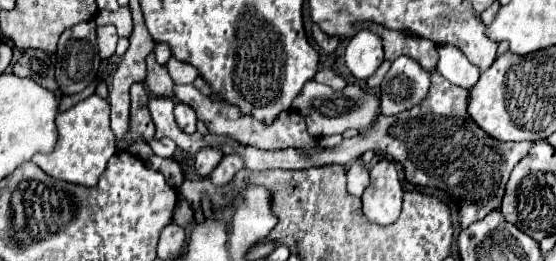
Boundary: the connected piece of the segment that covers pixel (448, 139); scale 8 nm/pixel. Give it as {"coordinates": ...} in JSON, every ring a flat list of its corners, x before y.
{"coordinates":[[370,23,368,29,378,33,384,39,384,55,386,59,396,59,400,55,410,55,422,63,428,71,432,71,432,87,428,91,428,97,416,105,410,111,402,111,400,115,386,117,380,115,370,131,362,131,358,137,344,139,334,149,314,149,314,151,300,151,300,149,280,149,280,151,260,151,256,147,244,147,236,143,230,137,224,135,200,135,200,133,184,133,176,119,174,119,174,101,172,99,160,99,152,97,148,107,156,125,156,137,170,137,184,153,196,155,202,147,218,147,222,155,242,155,244,165,248,169,308,169,314,165,328,165,328,163,340,163,348,165,356,157,360,157,368,149,380,149,382,153,394,157,404,165,406,179,418,187,436,187,444,189,450,197,454,197,460,205,460,223,462,227,468,227,474,221,480,221,490,211,500,207,504,187,508,183,508,177,518,161,522,161,528,155,528,149,532,143,500,143,486,135,466,113,466,101,468,91,462,87,452,85,450,81,442,79,442,75,436,73,438,53,434,43,428,39,418,39,416,35,408,35,404,31,388,29,380,23]]}

